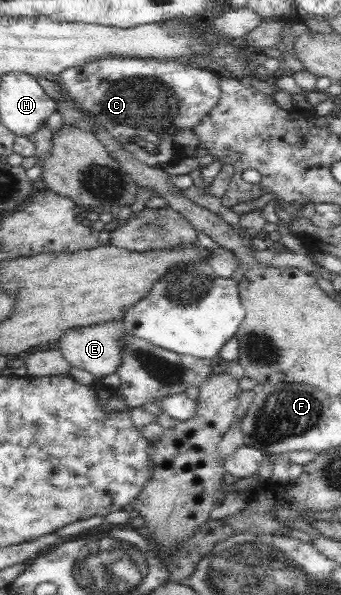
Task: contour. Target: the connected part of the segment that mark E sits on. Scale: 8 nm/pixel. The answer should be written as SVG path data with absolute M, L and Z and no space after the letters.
M120 321L73 328L65 331L63 337L57 340L57 349L69 364L69 368L87 371L98 380L116 373L117 367L121 365L121 339L127 334L128 329L123 328Z

